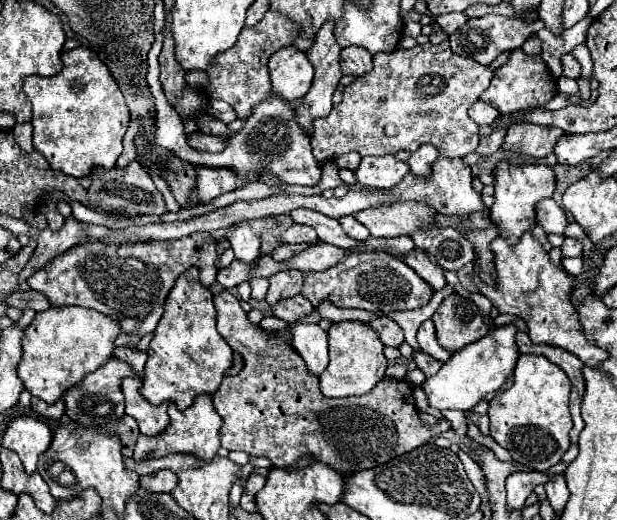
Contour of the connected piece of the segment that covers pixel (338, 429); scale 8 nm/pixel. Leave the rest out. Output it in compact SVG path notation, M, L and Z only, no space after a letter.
M229 290L213 296L213 304L217 310L219 334L233 350L243 356L243 370L237 376L225 376L219 390L213 394L215 410L223 418L223 448L243 450L249 456L265 456L273 462L275 468L293 468L301 456L309 454L341 474L355 474L359 470L385 464L395 454L411 452L413 448L423 446L429 438L451 430L451 422L447 418L439 418L437 424L427 424L419 418L413 400L413 386L407 380L383 378L371 392L363 396L325 398L319 390L317 376L307 372L307 364L303 364L303 358L283 340L281 332L267 332L259 326L253 326L247 318L247 312Z

